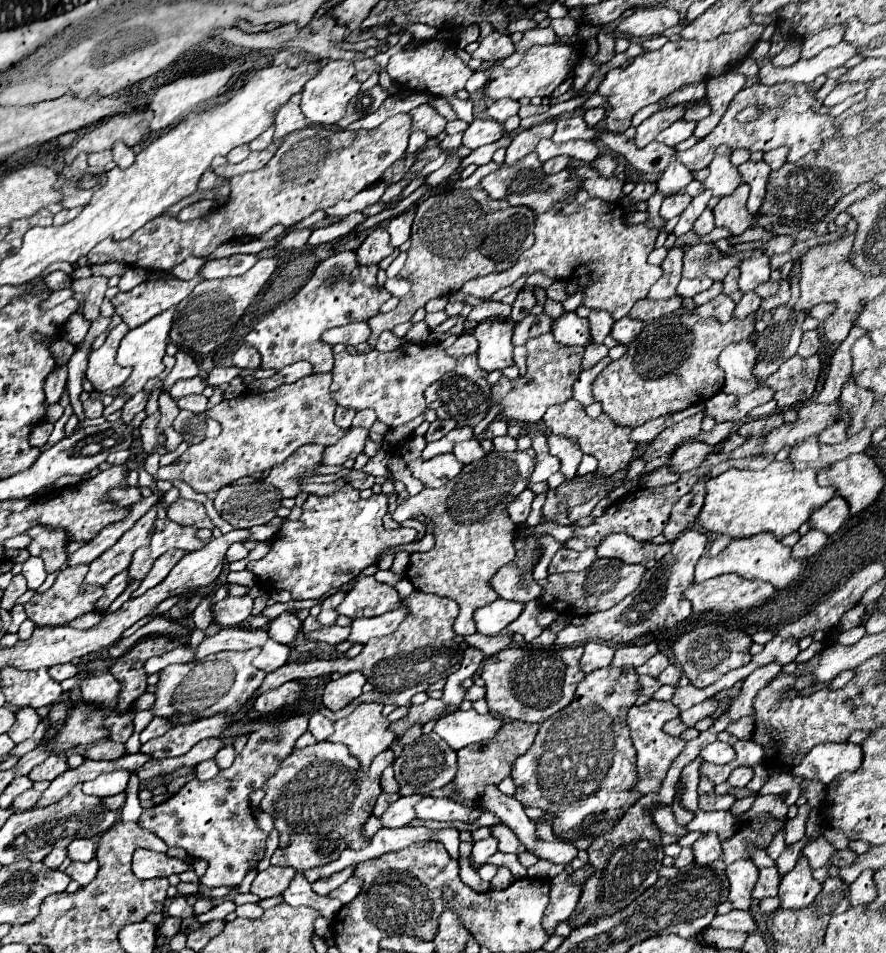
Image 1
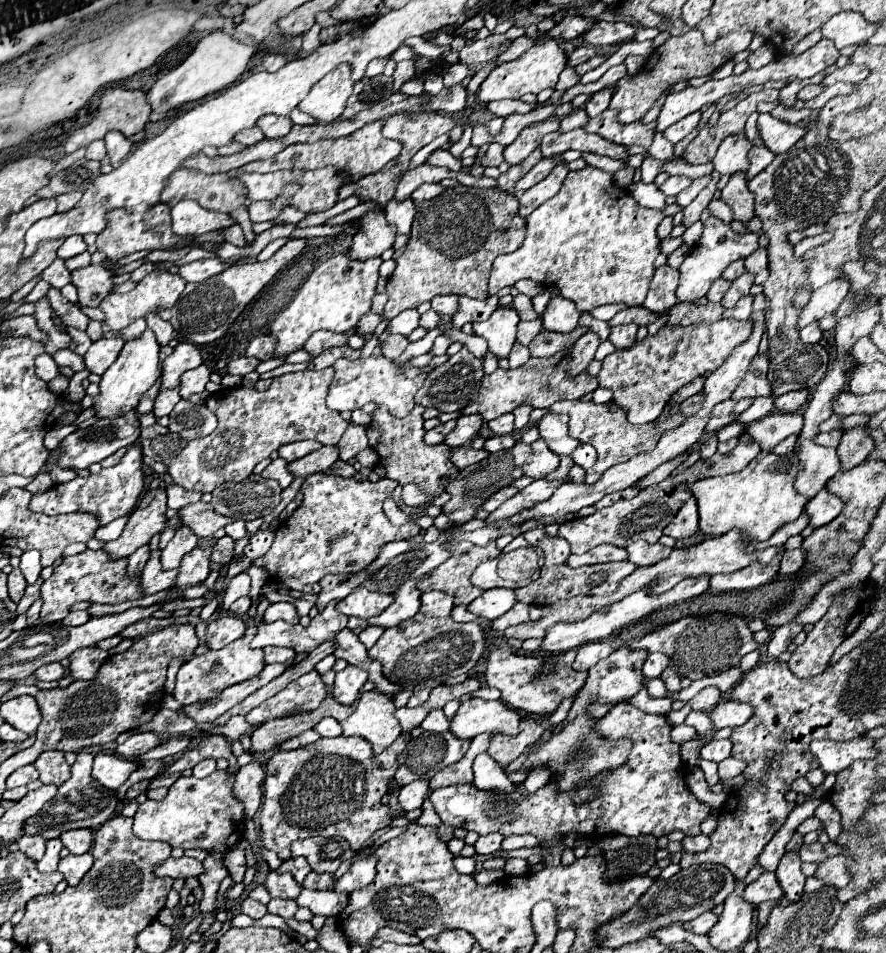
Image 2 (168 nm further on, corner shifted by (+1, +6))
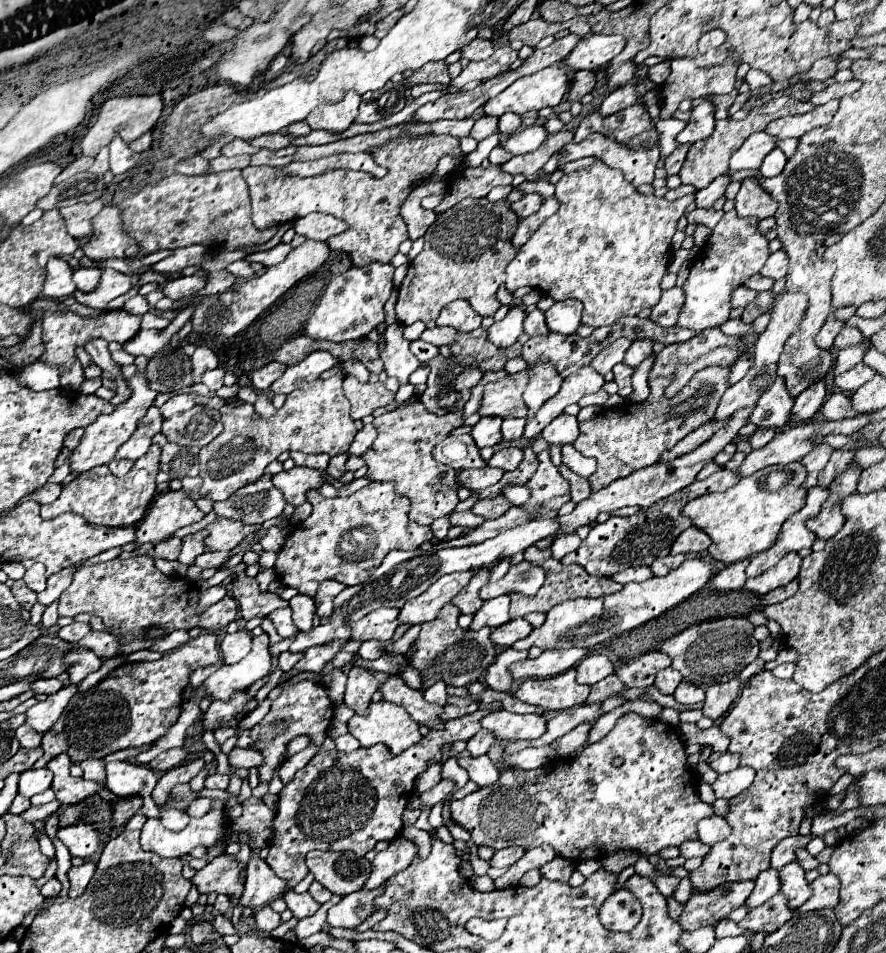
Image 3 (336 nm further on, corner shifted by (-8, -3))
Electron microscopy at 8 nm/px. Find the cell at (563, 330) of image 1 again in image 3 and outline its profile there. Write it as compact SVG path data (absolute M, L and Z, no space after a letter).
M563 300L563 302L555 302L547 312L545 312L545 320L551 332L559 332L559 334L575 334L579 324L581 324L581 312L583 306L577 300Z

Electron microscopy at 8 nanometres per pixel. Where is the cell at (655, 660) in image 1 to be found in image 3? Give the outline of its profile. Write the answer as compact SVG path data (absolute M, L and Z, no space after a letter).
M665 668L665 670L661 670L661 672L657 674L655 686L659 688L661 694L673 694L675 688L681 684L681 680L683 680L681 672L677 672L677 670L673 670L673 668Z

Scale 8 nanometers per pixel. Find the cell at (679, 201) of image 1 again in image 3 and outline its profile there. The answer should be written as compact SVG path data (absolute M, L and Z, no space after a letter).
M723 174L723 176L717 176L705 190L699 190L697 200L695 200L697 208L711 208L725 194L729 182L731 182L731 178L727 174Z

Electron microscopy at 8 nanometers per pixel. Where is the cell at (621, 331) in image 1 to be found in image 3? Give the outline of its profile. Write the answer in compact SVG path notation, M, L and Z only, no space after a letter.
M635 340L631 346L629 346L629 350L627 350L627 354L625 354L625 364L627 366L631 366L631 368L637 368L647 356L651 356L653 354L653 342L651 340Z

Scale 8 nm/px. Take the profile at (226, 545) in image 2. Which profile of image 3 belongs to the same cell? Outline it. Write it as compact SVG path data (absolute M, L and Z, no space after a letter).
M203 552L199 558L195 558L199 568L219 568L231 554L227 552Z

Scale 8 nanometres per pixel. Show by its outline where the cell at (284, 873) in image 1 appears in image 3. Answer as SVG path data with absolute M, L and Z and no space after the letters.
M289 892L289 894L285 894L285 902L287 902L287 908L293 912L293 916L299 920L313 916L319 910L319 904L307 892L303 892L303 894Z

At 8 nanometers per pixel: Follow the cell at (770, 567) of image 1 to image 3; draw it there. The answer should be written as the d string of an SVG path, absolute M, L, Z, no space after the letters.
M687 558L677 570L669 572L663 578L651 578L643 584L627 584L621 592L615 592L611 596L603 598L577 598L563 604L553 606L547 612L547 620L543 626L535 628L527 638L519 640L515 644L517 650L529 650L533 646L539 646L541 650L563 650L565 646L581 646L581 648L593 648L595 644L613 638L617 634L629 632L651 618L657 618L665 610L677 606L679 602L687 600L691 594L701 590L709 578L715 574L715 562L703 560L703 558Z

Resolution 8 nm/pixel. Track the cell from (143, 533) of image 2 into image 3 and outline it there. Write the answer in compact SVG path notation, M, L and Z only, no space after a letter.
M169 490L159 494L149 508L147 516L137 526L137 546L151 542L157 544L161 540L171 538L179 528L195 524L205 514L195 506L195 502L183 490Z

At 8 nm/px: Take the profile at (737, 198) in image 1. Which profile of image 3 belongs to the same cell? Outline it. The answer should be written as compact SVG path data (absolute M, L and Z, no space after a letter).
M745 178L735 198L735 210L739 216L755 216L763 220L775 214L777 202L761 188L757 178Z

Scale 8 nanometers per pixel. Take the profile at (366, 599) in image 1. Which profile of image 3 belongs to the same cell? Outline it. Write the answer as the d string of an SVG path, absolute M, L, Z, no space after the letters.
M379 608L357 622L349 622L351 640L391 640L399 624L397 608Z

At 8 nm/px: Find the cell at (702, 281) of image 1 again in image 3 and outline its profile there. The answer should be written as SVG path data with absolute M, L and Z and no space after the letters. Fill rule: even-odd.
M735 210L723 214L719 224L712 230L711 238L699 250L691 264L689 278L683 284L685 304L681 308L677 326L691 328L691 330L705 330L705 328L719 328L729 320L731 312L731 294L737 286L745 284L747 278L759 274L763 264L769 258L769 240L757 230L757 218L739 218ZM725 224L731 224L731 230L725 234ZM723 226L723 234L721 234Z

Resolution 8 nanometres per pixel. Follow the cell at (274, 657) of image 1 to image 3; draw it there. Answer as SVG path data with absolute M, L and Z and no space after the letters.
M283 652L279 654L279 666L283 672L289 672L299 660L303 658L303 654L293 654L293 652Z

